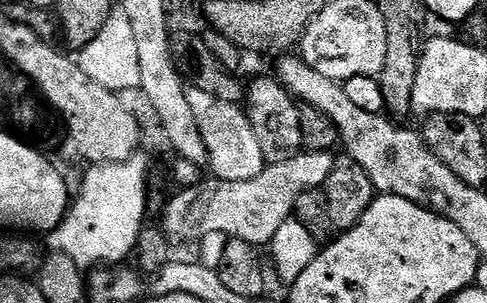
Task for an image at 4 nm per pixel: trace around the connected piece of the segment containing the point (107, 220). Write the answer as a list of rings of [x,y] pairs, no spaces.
[[[144,153],[121,163],[103,163],[87,168],[80,192],[75,192],[67,215],[46,235],[48,251],[70,257],[81,269],[100,269],[120,263],[136,249],[139,233],[146,226],[144,198],[148,195],[148,159]]]

